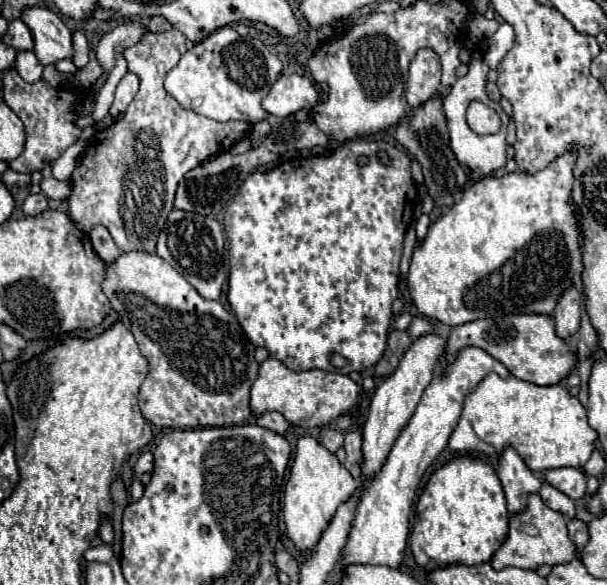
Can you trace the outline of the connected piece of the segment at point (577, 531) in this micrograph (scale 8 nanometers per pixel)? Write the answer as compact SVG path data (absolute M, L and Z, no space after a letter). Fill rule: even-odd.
M570 518L568 520L568 534L570 534L572 542L578 546L578 550L582 550L588 544L588 540L590 540L586 524L582 520L578 520L578 518Z

